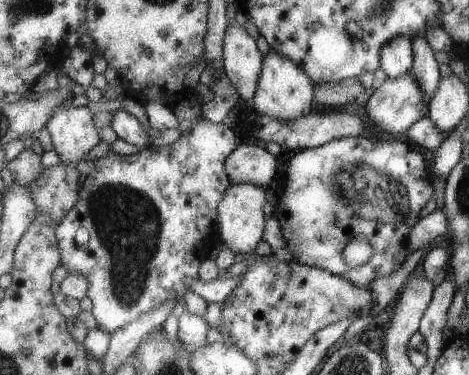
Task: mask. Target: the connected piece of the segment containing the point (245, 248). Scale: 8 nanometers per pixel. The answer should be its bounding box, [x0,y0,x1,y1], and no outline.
[218,183,267,258]

